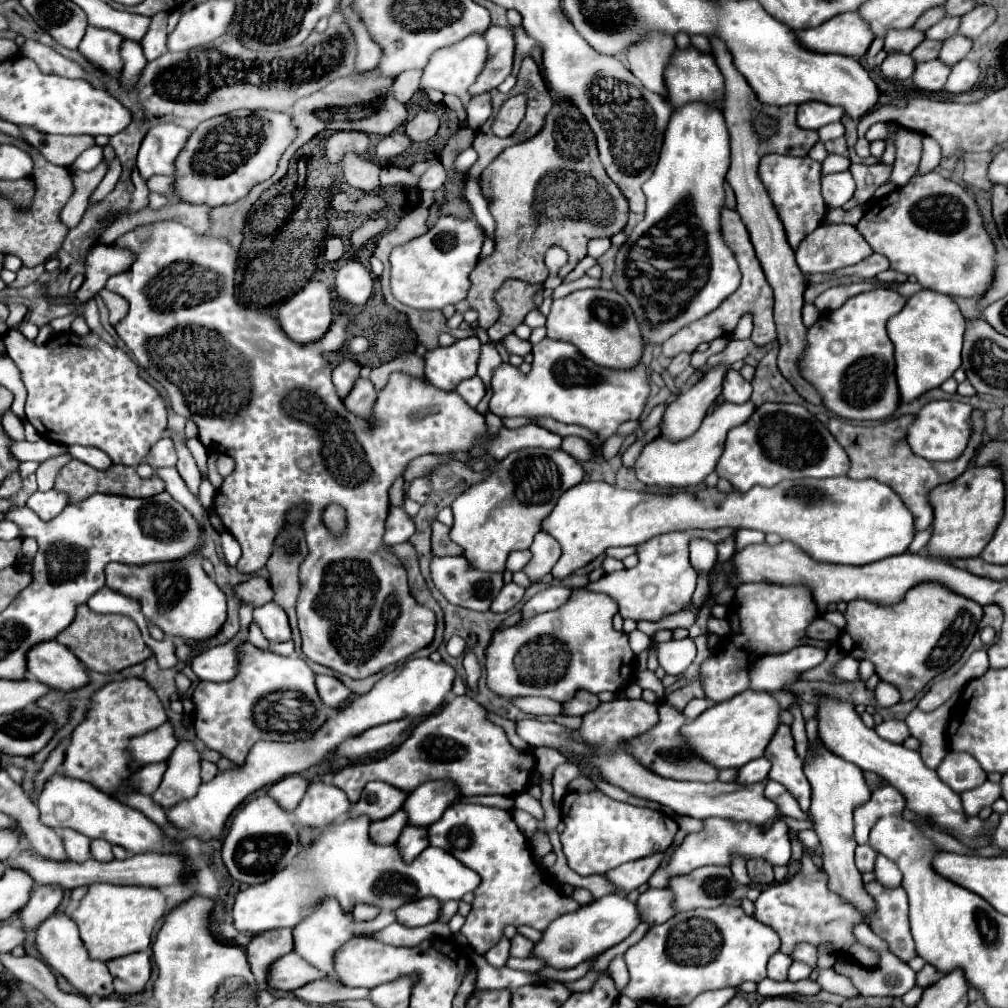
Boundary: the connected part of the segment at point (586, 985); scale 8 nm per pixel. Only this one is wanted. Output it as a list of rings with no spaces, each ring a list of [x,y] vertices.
[[[592,970],[592,972],[588,972],[584,978],[580,978],[576,982],[562,982],[562,984],[566,984],[566,988],[570,988],[570,992],[588,992],[594,986],[594,980],[598,980],[600,974],[602,972]]]

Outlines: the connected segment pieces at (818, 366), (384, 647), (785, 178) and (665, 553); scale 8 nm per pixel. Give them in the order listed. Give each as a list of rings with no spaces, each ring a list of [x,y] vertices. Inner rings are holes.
[[[872,290],[848,298],[834,312],[822,312],[820,318],[808,330],[808,348],[800,360],[802,376],[816,386],[824,400],[824,408],[848,418],[848,420],[882,420],[892,416],[900,404],[898,384],[894,374],[894,348],[886,334],[886,322],[890,316],[898,314],[906,304],[906,298],[894,290]]]
[[[166,220],[166,222],[154,222],[154,224],[148,224],[148,226],[142,226],[142,228],[136,228],[134,232],[128,232],[124,234],[118,242],[118,246],[124,246],[124,248],[130,248],[136,252],[136,262],[132,264],[132,268],[124,274],[118,274],[118,276],[112,276],[108,282],[106,282],[106,290],[114,292],[114,294],[120,294],[130,310],[126,314],[126,318],[122,318],[118,324],[116,324],[116,332],[118,336],[126,342],[128,350],[132,352],[134,360],[154,378],[158,380],[166,392],[168,392],[168,398],[170,398],[170,406],[176,414],[188,418],[188,420],[194,420],[198,424],[198,438],[200,442],[208,448],[208,450],[218,450],[222,454],[228,454],[236,460],[236,470],[224,478],[220,490],[216,492],[214,496],[214,512],[218,514],[218,518],[222,520],[224,528],[240,542],[242,546],[242,558],[238,560],[236,564],[236,570],[242,572],[242,574],[254,574],[258,572],[260,568],[266,566],[268,558],[270,558],[270,552],[272,552],[272,546],[274,546],[274,538],[278,536],[278,532],[286,526],[286,512],[290,508],[294,508],[294,504],[306,504],[306,516],[304,516],[304,522],[302,522],[302,530],[306,534],[306,542],[308,542],[308,558],[306,562],[302,564],[300,568],[300,580],[302,580],[302,590],[300,590],[300,596],[298,596],[298,628],[300,628],[300,634],[302,634],[302,652],[312,660],[312,662],[318,662],[326,668],[332,668],[344,676],[350,676],[350,678],[368,678],[380,670],[384,670],[386,666],[394,664],[396,660],[404,660],[408,656],[412,656],[414,652],[418,652],[420,648],[428,646],[434,638],[434,628],[436,628],[436,616],[432,610],[420,606],[412,596],[410,596],[410,590],[408,590],[408,578],[406,578],[406,572],[402,568],[402,564],[390,556],[386,552],[386,544],[382,542],[382,536],[384,536],[384,522],[386,522],[386,516],[388,516],[388,510],[390,510],[390,502],[388,502],[388,490],[390,486],[394,484],[394,480],[398,476],[404,474],[408,462],[414,458],[414,456],[422,456],[422,454],[430,454],[430,452],[436,452],[436,454],[444,454],[444,452],[464,452],[464,450],[472,450],[472,446],[476,442],[482,440],[484,436],[484,430],[486,430],[486,424],[484,424],[484,416],[478,414],[474,408],[470,408],[462,396],[458,396],[456,390],[450,390],[450,392],[440,392],[440,388],[434,388],[426,378],[412,378],[412,376],[406,376],[404,372],[394,372],[390,374],[390,380],[386,382],[386,386],[378,392],[378,398],[376,398],[376,404],[374,404],[374,410],[372,410],[372,418],[366,420],[366,418],[360,418],[360,416],[354,416],[352,412],[346,410],[344,402],[340,400],[340,396],[336,394],[334,390],[334,384],[330,380],[332,376],[332,366],[330,362],[324,358],[322,350],[318,344],[296,344],[292,342],[280,328],[278,320],[268,312],[268,310],[258,310],[258,308],[246,308],[242,304],[238,304],[236,296],[234,296],[234,272],[236,272],[236,260],[238,260],[238,250],[234,250],[230,246],[228,240],[222,240],[218,236],[204,236],[204,234],[194,234],[190,228],[178,224],[178,222],[172,222],[172,220]],[[330,504],[340,504],[346,508],[348,512],[348,536],[344,538],[334,538],[326,526],[322,524],[322,512],[326,506]]]
[[[770,154],[770,156],[764,156],[760,162],[760,178],[766,190],[770,192],[774,206],[778,208],[780,220],[784,222],[784,228],[786,228],[788,243],[796,250],[798,244],[804,240],[804,236],[822,224],[822,218],[826,214],[826,204],[820,194],[822,164],[812,160],[810,156]]]
[[[716,528],[716,530],[690,530],[690,532],[670,532],[666,536],[654,536],[646,544],[638,546],[638,566],[630,570],[620,570],[612,574],[604,574],[600,580],[586,584],[586,590],[604,592],[618,600],[620,616],[632,620],[660,620],[666,614],[680,612],[686,602],[690,602],[692,592],[696,588],[696,572],[688,560],[688,542],[690,538],[706,538],[714,544],[728,538],[732,528]]]

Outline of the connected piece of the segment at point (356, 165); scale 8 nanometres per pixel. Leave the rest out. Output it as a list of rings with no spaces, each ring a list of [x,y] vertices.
[[[346,154],[346,158],[342,160],[342,172],[344,180],[358,190],[372,192],[378,188],[380,166],[376,166],[374,162],[368,162],[356,154]]]

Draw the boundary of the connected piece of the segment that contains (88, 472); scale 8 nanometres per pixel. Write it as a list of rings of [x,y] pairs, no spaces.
[[[72,459],[62,468],[62,472],[58,474],[54,488],[66,492],[69,497],[68,503],[74,503],[78,502],[78,500],[84,500],[86,496],[92,496],[96,492],[122,494],[122,496],[130,496],[130,498],[150,498],[154,494],[160,494],[164,490],[164,484],[162,484],[162,480],[156,474],[152,478],[148,478],[148,480],[142,480],[136,474],[136,468],[132,468],[132,466],[122,466],[122,464],[116,466],[114,464],[108,470],[96,470],[96,468],[80,462],[80,460]]]

